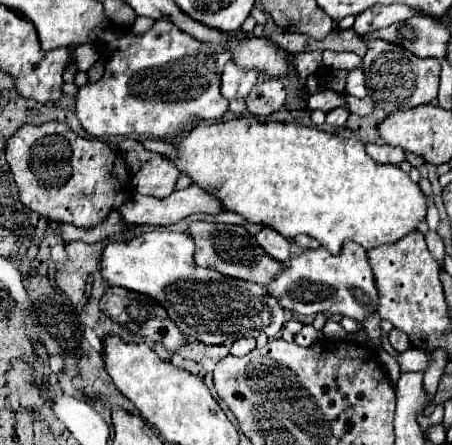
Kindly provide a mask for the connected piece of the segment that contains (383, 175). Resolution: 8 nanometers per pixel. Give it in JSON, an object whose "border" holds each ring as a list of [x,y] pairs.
{"border":[[[252,116],[220,124],[200,122],[182,136],[182,142],[176,146],[178,158],[172,160],[194,184],[218,196],[226,210],[244,216],[248,222],[272,226],[286,238],[306,234],[334,256],[340,254],[346,240],[362,244],[366,250],[394,244],[406,234],[416,232],[428,214],[428,196],[420,186],[400,166],[374,162],[360,140],[344,140],[318,128],[260,122]]]}

